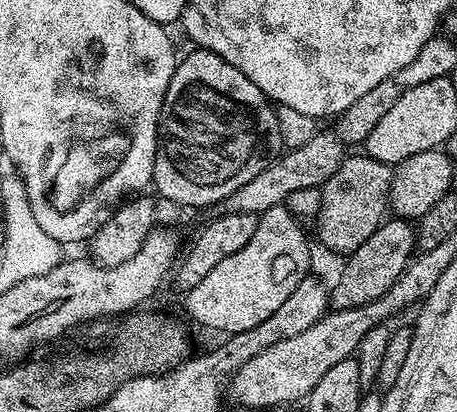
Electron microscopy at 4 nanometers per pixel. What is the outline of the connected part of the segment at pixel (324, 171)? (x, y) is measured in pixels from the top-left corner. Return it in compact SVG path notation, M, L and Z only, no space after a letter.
M318 129L306 145L294 150L287 150L279 155L273 163L270 163L268 169L264 169L264 173L256 173L256 177L252 177L252 181L240 185L240 189L236 189L236 193L232 193L223 200L220 204L221 210L225 213L252 213L259 216L268 209L283 206L286 198L292 193L296 193L296 189L312 189L327 183L332 177L332 173L336 173L336 169L340 169L344 158L342 150L344 150L344 144L333 130Z

